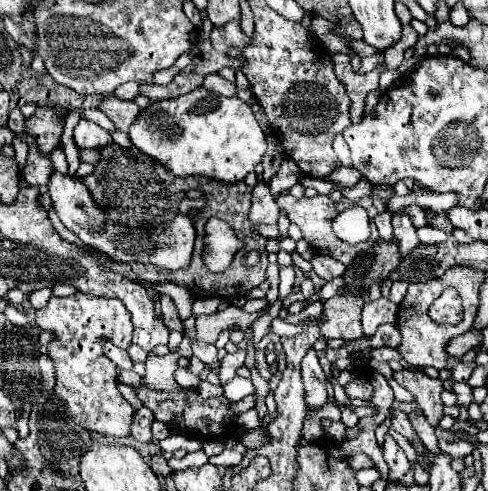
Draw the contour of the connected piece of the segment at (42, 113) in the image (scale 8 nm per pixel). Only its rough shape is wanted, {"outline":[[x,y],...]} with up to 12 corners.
{"outline":[[39,106],[23,134],[35,138],[41,154],[61,144],[57,110]]}

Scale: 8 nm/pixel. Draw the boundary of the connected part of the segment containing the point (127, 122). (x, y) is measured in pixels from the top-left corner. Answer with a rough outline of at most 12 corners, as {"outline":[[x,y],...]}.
{"outline":[[107,96],[99,110],[111,118],[115,128],[129,132],[137,104]]}

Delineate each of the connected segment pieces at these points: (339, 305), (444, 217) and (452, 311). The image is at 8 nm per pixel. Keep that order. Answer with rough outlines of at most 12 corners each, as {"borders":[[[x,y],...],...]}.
{"borders":[[[333,296],[323,304],[321,336],[361,338],[359,296]],[[430,210],[433,218],[427,226],[439,228],[443,232],[453,232],[447,210]],[[445,290],[429,308],[437,324],[457,324],[461,314],[459,294]]]}

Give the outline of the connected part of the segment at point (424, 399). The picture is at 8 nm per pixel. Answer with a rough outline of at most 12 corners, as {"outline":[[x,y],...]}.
{"outline":[[403,372],[397,382],[415,396],[427,422],[443,418],[443,382]]}

